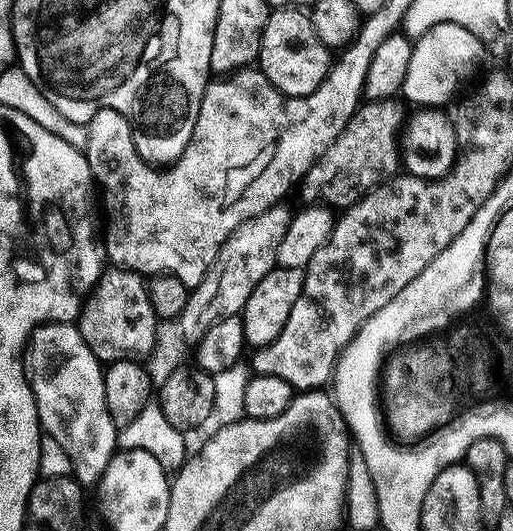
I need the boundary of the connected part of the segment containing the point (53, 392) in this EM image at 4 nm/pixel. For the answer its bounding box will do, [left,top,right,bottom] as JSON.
[23,323,119,487]

